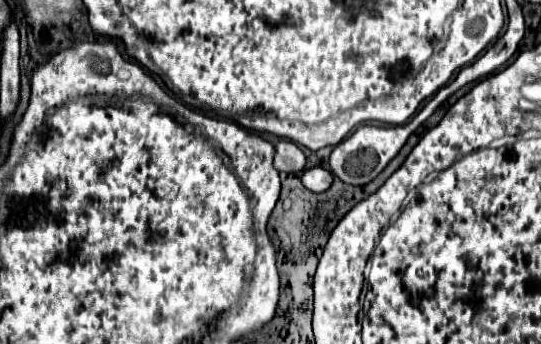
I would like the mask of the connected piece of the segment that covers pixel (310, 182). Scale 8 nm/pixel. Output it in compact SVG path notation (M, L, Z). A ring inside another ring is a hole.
M323 167L305 169L305 171L301 173L301 183L303 183L309 191L313 191L313 193L327 191L329 185L331 185L331 181L333 181L333 175L331 175L327 169L323 169Z

